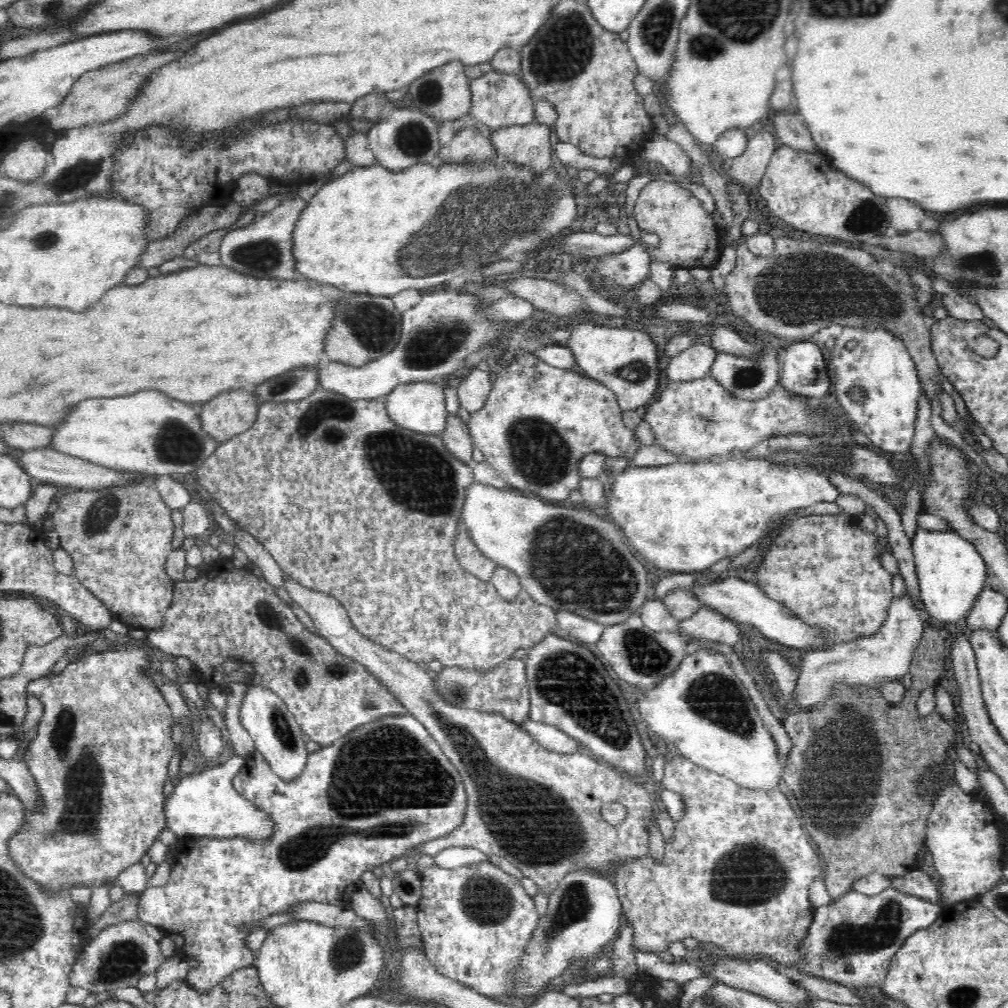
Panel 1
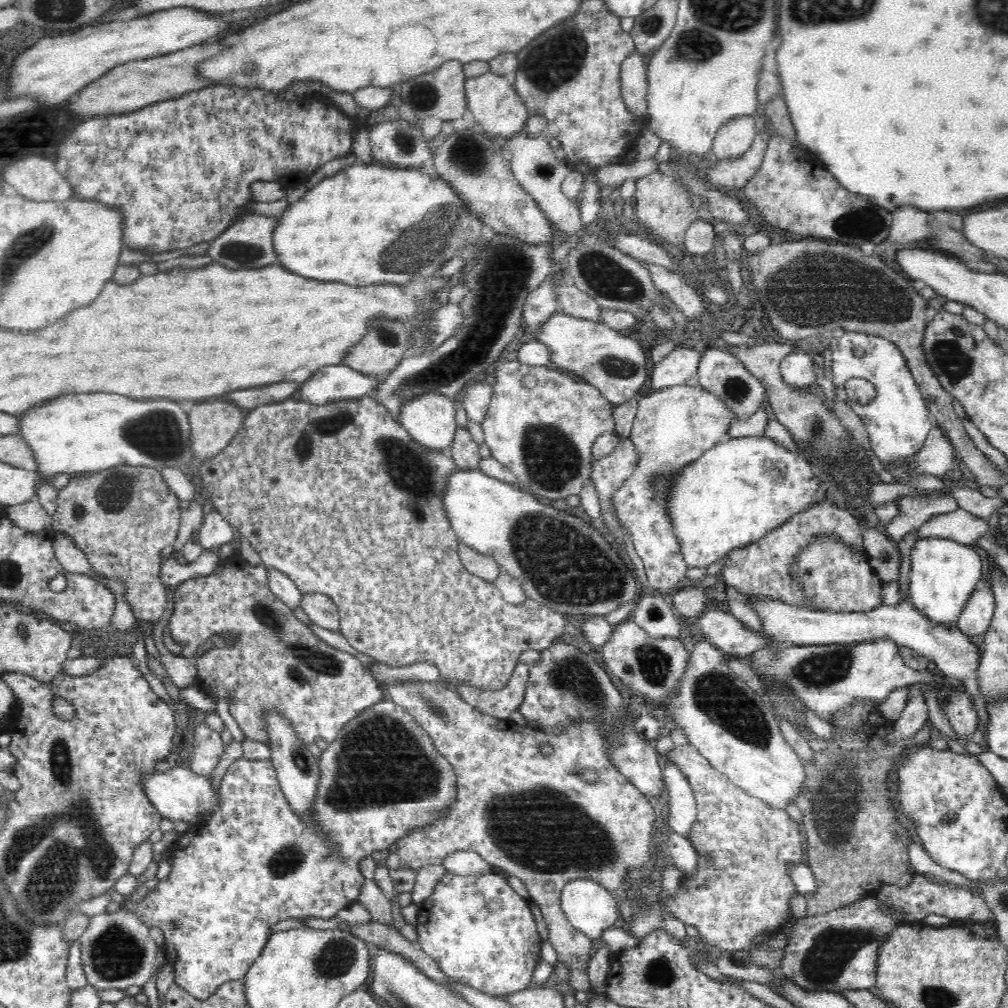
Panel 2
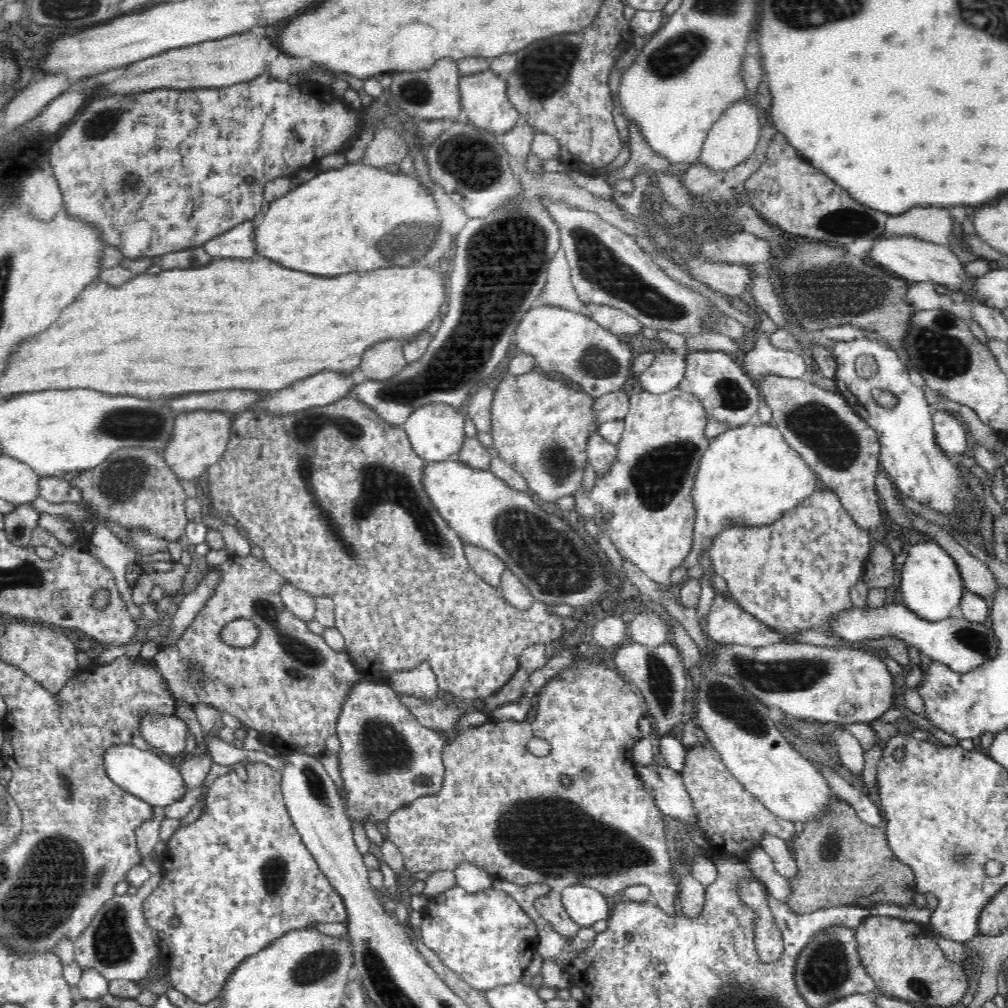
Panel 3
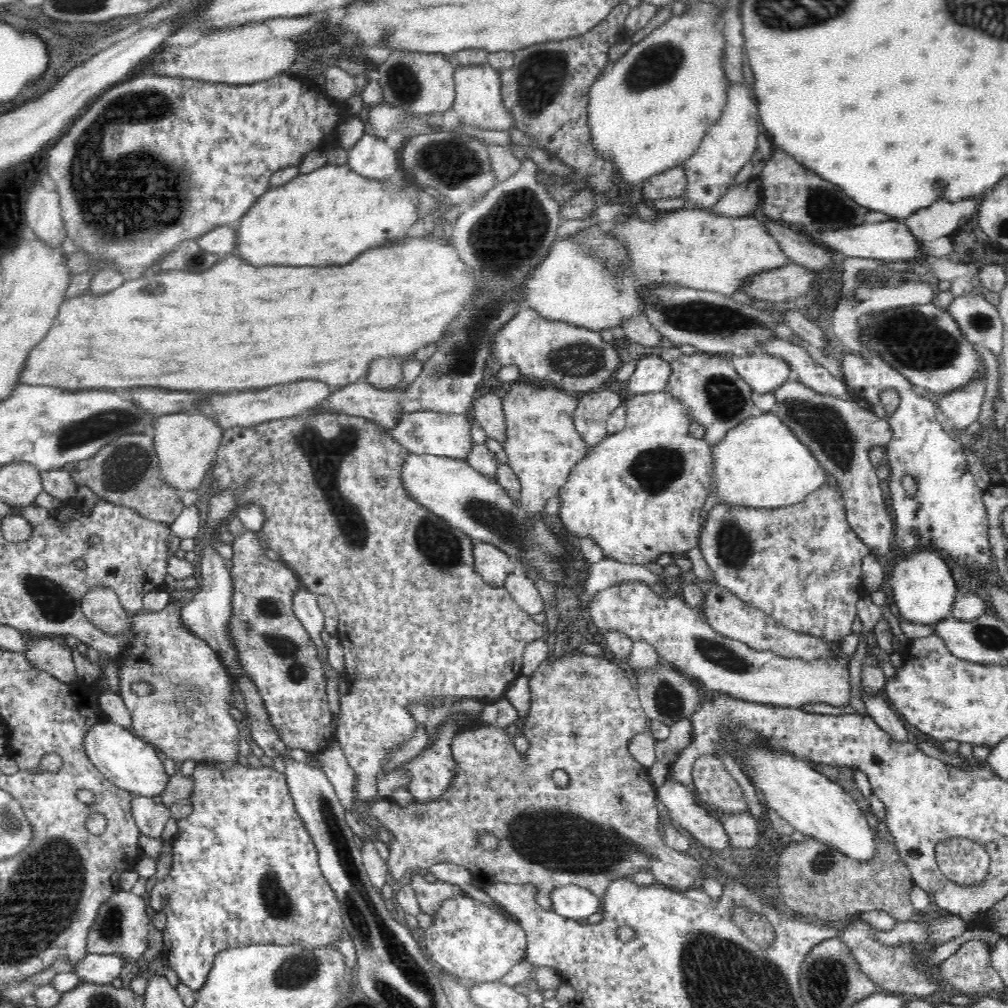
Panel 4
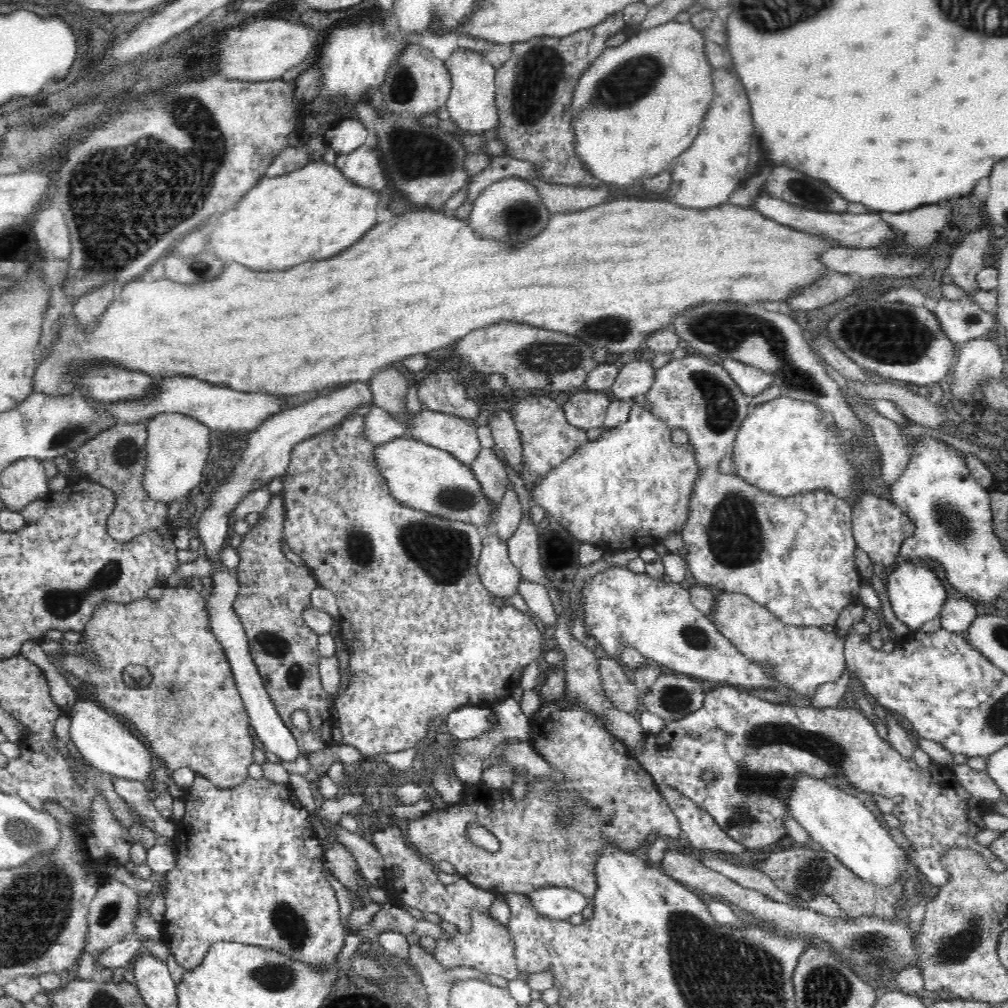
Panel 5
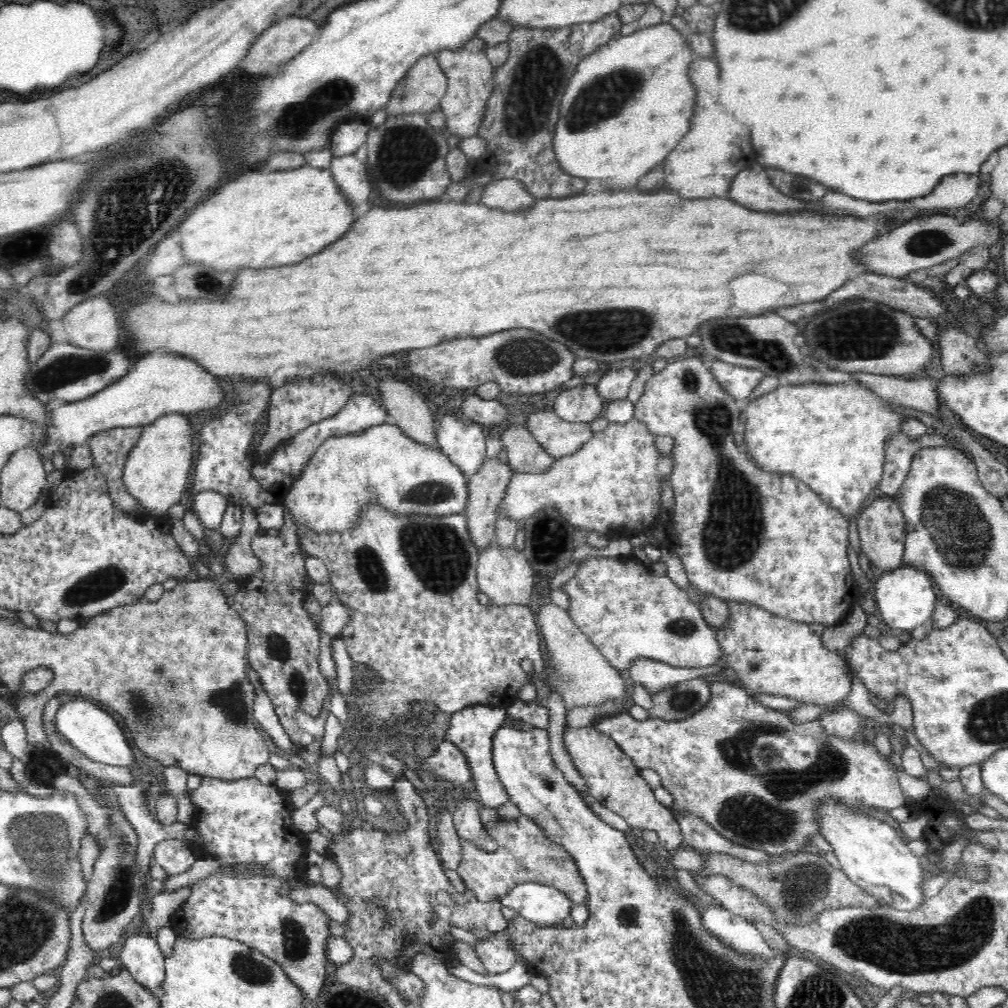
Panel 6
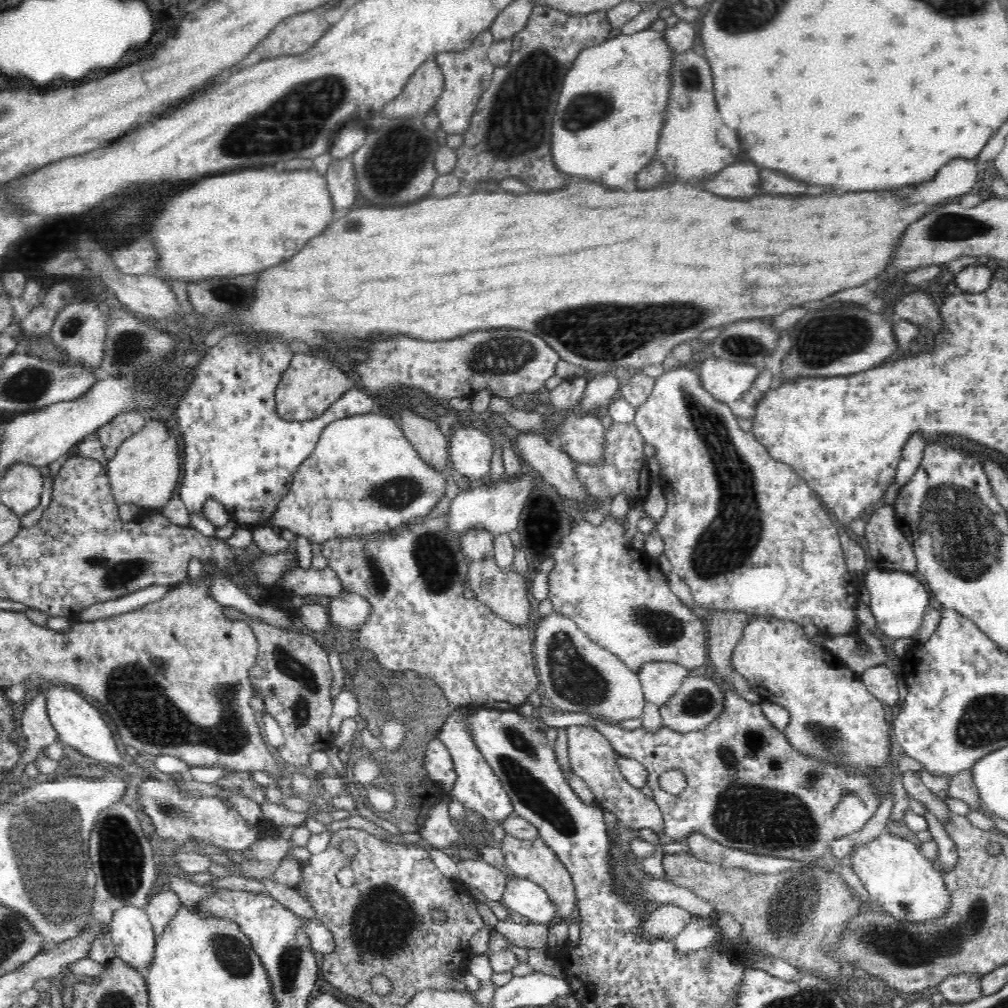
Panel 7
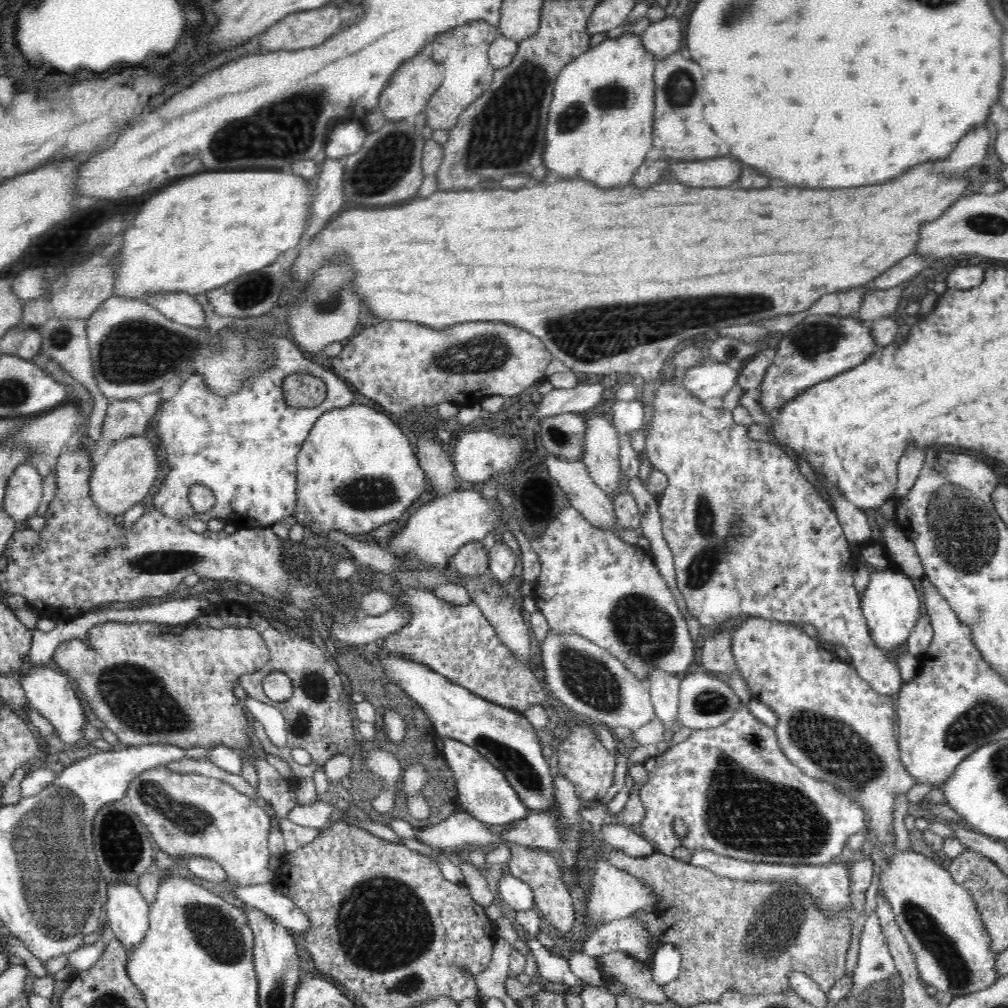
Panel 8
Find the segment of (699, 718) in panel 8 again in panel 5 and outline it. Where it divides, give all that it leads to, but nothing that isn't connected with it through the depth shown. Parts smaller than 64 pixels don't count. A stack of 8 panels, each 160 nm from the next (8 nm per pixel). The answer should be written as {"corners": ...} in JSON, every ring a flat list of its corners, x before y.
{"corners":[[663,671,644,696,646,711,660,716,662,720,676,722,699,710,705,693,700,685,688,675,676,675]]}

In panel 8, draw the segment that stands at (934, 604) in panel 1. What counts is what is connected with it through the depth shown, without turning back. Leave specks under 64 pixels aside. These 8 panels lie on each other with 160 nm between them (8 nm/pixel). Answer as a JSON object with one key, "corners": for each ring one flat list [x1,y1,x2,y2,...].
{"corners":[[888,568,876,570,870,575,870,583,862,592,861,610,880,651,885,654,905,645,921,616,920,602,916,586,906,574]]}

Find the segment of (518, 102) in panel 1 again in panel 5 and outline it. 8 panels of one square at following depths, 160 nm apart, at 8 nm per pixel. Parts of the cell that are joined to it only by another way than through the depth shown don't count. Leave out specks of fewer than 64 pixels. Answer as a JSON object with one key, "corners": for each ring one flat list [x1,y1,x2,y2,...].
{"corners":[[456,48,450,53,445,65,451,74,451,91,446,109,452,121,470,135,480,135,499,125,499,111,496,109,496,67,492,66,483,53]]}

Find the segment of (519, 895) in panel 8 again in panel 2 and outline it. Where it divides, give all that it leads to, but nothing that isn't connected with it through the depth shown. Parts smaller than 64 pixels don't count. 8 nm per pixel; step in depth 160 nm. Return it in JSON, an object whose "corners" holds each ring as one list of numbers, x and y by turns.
{"corners":[[572,879,565,883,560,896,565,920,589,940,600,938,605,928,614,926,618,905,610,891,592,879]]}

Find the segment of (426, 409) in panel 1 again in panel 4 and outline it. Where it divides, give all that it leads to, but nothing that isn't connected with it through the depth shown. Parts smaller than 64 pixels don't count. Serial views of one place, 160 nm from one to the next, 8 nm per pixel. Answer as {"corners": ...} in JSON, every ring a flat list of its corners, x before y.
{"corners":[[422,410,406,414,394,429,386,429,386,431,416,455,464,460,474,444,470,426,471,423,464,414,444,414,439,411]]}

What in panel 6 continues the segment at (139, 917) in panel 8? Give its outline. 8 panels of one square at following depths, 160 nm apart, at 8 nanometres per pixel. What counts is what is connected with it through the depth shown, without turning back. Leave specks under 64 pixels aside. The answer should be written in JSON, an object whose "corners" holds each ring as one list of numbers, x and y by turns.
{"corners":[[143,927,132,930,132,934,127,932,125,937,126,941,122,942,118,954,122,966,141,988,148,989,152,994,160,994,166,980,166,962,158,941]]}

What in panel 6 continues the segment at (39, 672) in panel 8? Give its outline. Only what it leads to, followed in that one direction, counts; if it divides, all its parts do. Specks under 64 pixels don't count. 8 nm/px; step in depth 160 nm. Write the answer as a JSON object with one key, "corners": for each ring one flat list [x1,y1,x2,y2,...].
{"corners":[[79,698,61,704,55,716,55,725,61,736,78,752,84,753,90,761,100,762,102,765,124,766,124,768,134,762,132,748,128,746,128,740,122,734,116,720,108,712,104,712,86,699]]}

